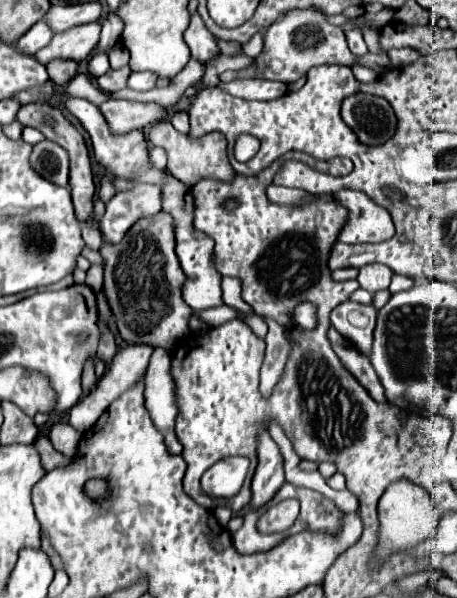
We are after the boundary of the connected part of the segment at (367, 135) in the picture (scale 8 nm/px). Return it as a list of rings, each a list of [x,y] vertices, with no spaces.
[[[356,95],[346,97],[340,107],[344,123],[366,145],[380,145],[396,133],[396,115],[386,101],[386,107],[360,107]]]

